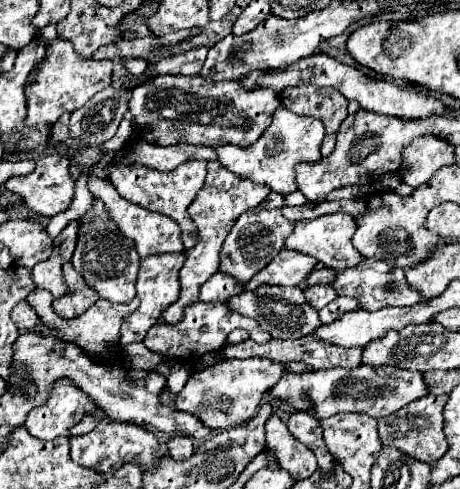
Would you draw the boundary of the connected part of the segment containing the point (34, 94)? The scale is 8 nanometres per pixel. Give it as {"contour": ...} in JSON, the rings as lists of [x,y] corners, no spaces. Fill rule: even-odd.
{"contour":[[[56,38],[48,50],[42,62],[36,64],[38,68],[38,78],[34,84],[26,86],[26,108],[28,116],[22,126],[24,140],[20,142],[22,150],[34,150],[48,142],[48,130],[52,124],[64,114],[64,112],[74,112],[82,108],[96,92],[104,90],[106,86],[112,84],[112,62],[110,60],[82,60],[74,54],[70,42],[64,42],[62,38]]]}

